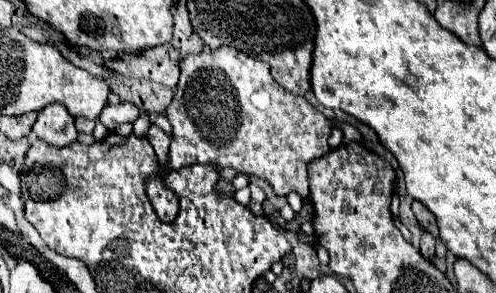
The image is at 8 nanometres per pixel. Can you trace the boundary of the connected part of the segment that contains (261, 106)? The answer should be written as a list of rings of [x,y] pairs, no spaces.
[[[223,46],[219,50],[191,54],[181,60],[181,76],[177,94],[167,108],[167,118],[173,126],[173,140],[169,146],[169,168],[163,172],[179,170],[191,164],[219,164],[221,168],[233,168],[245,176],[257,176],[267,180],[277,196],[297,192],[303,200],[309,198],[307,164],[329,152],[329,136],[337,122],[325,118],[303,96],[291,96],[269,74],[269,66],[253,60],[237,48]]]

